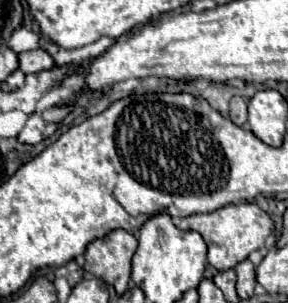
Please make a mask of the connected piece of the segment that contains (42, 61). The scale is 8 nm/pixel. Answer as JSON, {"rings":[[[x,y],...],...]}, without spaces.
{"rings":[[[35,49],[29,53],[19,53],[19,69],[23,73],[37,73],[55,67],[55,59],[45,49]]]}

